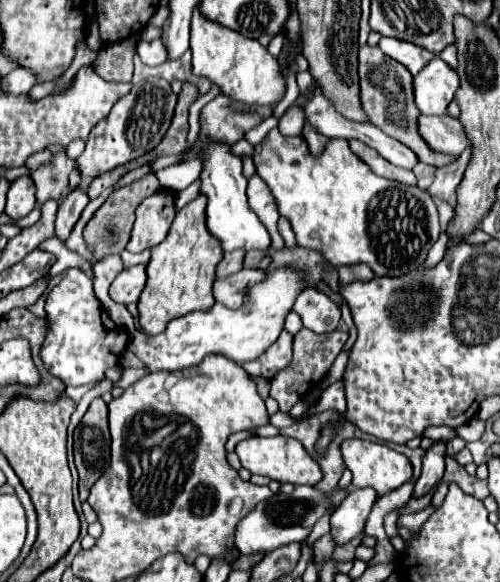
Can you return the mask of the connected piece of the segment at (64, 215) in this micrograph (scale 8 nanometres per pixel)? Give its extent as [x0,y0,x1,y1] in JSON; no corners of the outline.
[56,184,88,240]

